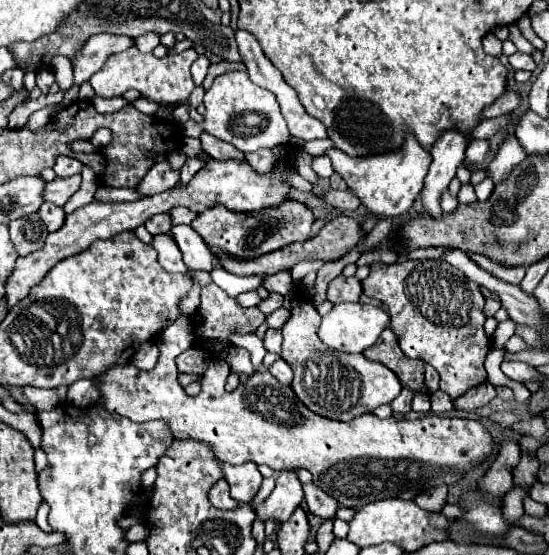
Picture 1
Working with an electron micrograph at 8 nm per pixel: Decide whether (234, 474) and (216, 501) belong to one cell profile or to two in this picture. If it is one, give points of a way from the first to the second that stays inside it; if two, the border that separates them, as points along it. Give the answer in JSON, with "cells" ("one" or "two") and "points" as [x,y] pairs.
{"cells":"two","points":[[224,478],[225,481],[227,481],[227,483],[229,484],[231,497],[233,497],[233,499],[235,499],[235,501],[238,501],[240,504]]}

